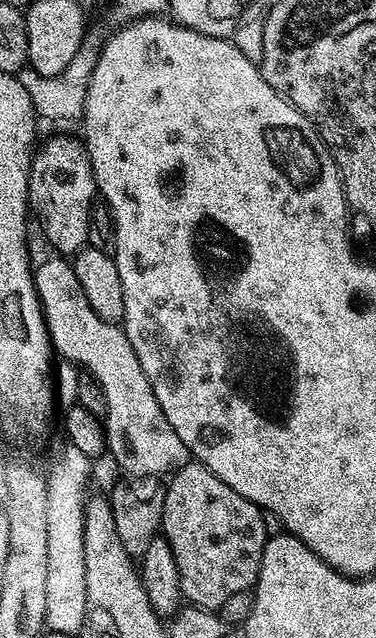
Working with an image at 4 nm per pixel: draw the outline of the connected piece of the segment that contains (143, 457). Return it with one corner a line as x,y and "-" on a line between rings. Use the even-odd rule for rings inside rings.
52,257
56,259
44,259
37,262
34,267
36,280
36,292
38,301
44,310
44,320
48,326
48,336
52,342
52,350
61,360
75,363
80,369
95,379
106,397
107,415
103,416
102,422
106,432
106,451
114,462
120,466
121,476
132,481
142,479
154,479
168,477
180,470
185,463
189,462
190,452
186,445
182,445
182,437
174,433
174,425
166,421
166,413
162,413
162,405
158,405
158,397
154,397
154,389
142,373
142,364
138,362
138,353
134,353
134,345
126,337
123,326
102,321
94,309
90,309
90,301
86,301
86,292
74,273
71,262
64,257

